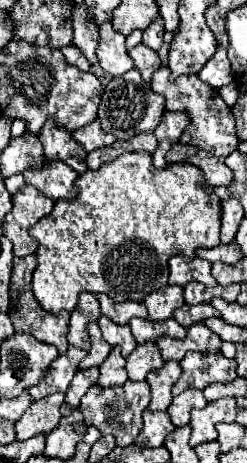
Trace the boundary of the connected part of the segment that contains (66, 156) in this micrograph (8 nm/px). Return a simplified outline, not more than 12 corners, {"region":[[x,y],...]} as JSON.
{"region":[[53,120],[41,128],[47,162],[61,160],[77,174],[87,152]]}

